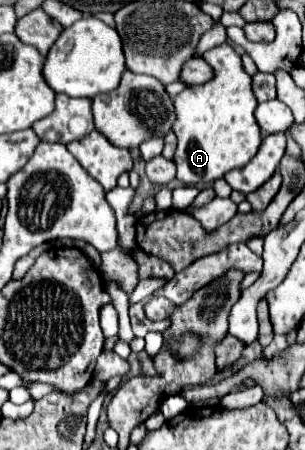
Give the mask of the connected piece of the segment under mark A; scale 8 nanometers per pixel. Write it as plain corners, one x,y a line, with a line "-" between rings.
220,44
202,54
204,60
214,68
214,78
202,86
188,86
174,98
176,122
174,134
178,148
174,164
178,168
176,178
182,184
210,184
224,178
234,168
246,166
262,144
262,132
254,118
258,100
252,92
252,78
246,74
240,56
230,44

